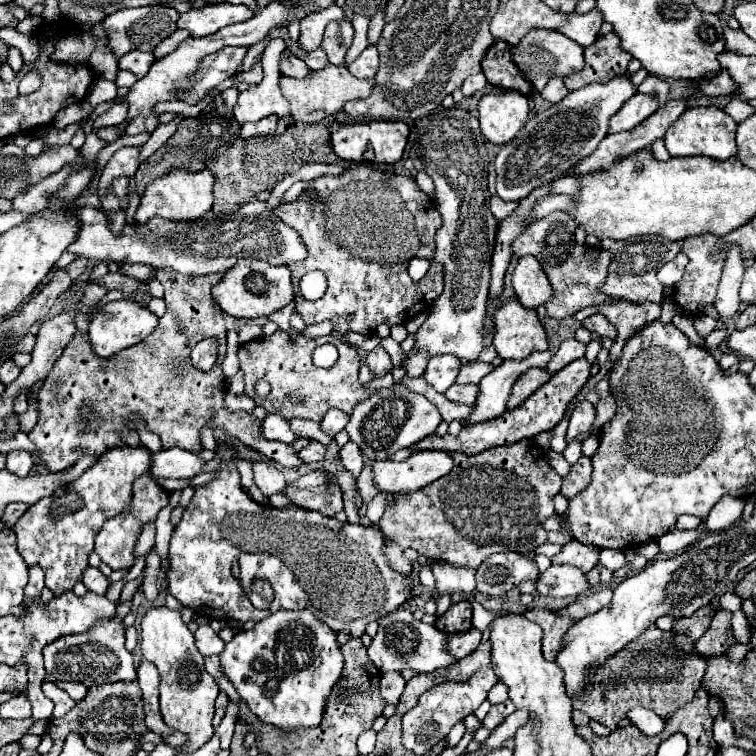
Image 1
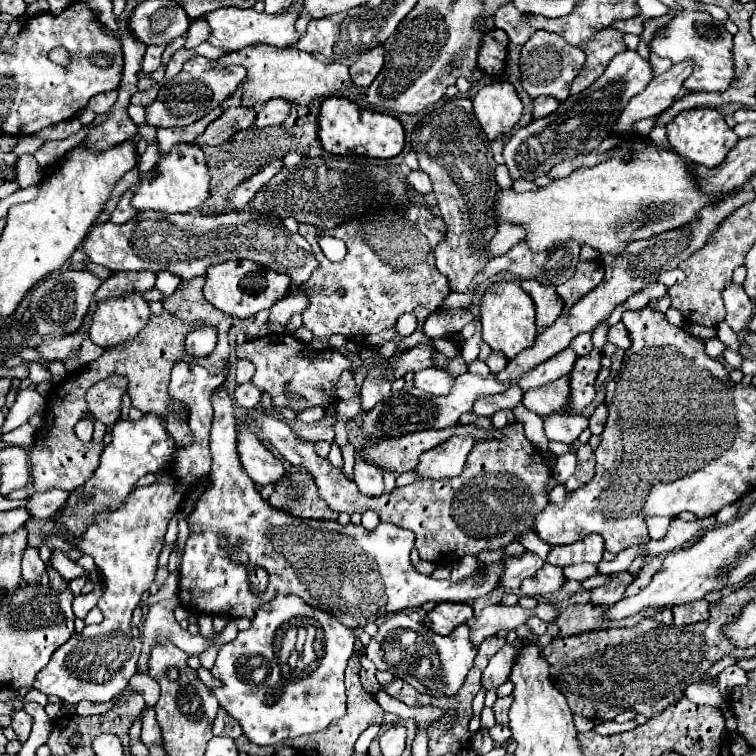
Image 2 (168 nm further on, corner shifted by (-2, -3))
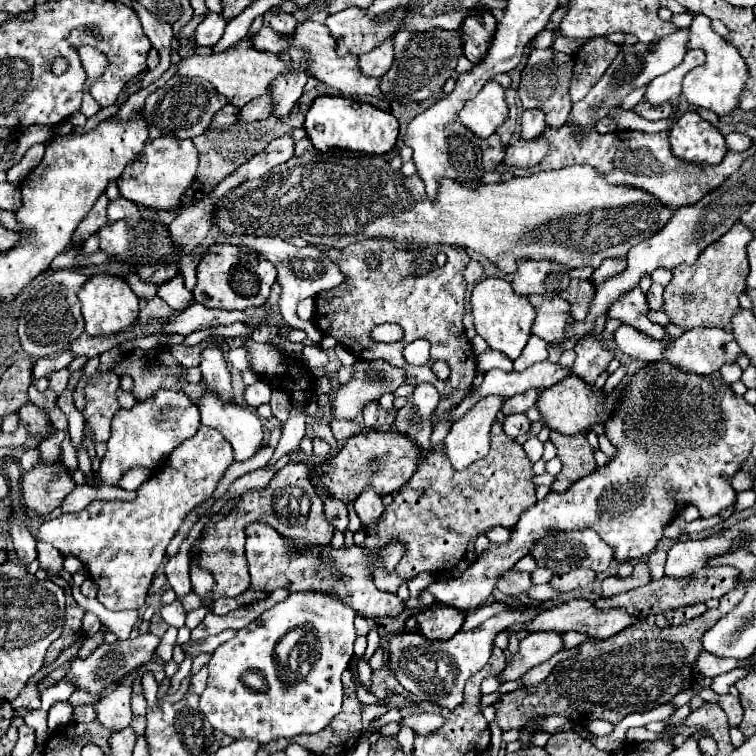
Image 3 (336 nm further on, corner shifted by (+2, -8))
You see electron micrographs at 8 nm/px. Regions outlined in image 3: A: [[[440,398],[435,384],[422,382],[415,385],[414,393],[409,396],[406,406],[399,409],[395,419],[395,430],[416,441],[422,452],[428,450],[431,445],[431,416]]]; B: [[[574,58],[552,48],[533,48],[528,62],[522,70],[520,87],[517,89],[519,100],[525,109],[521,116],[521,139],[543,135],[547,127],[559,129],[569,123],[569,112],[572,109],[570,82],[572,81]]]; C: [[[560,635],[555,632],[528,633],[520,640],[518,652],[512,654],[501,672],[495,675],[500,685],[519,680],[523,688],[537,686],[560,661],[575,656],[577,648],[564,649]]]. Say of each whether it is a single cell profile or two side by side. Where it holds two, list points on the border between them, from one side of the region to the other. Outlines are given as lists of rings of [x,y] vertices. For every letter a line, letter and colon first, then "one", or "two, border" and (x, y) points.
A: one
B: two, border (525, 109), (539, 107), (543, 112), (547, 126)
C: two, border (563, 649), (557, 651), (546, 661), (530, 667), (519, 679)

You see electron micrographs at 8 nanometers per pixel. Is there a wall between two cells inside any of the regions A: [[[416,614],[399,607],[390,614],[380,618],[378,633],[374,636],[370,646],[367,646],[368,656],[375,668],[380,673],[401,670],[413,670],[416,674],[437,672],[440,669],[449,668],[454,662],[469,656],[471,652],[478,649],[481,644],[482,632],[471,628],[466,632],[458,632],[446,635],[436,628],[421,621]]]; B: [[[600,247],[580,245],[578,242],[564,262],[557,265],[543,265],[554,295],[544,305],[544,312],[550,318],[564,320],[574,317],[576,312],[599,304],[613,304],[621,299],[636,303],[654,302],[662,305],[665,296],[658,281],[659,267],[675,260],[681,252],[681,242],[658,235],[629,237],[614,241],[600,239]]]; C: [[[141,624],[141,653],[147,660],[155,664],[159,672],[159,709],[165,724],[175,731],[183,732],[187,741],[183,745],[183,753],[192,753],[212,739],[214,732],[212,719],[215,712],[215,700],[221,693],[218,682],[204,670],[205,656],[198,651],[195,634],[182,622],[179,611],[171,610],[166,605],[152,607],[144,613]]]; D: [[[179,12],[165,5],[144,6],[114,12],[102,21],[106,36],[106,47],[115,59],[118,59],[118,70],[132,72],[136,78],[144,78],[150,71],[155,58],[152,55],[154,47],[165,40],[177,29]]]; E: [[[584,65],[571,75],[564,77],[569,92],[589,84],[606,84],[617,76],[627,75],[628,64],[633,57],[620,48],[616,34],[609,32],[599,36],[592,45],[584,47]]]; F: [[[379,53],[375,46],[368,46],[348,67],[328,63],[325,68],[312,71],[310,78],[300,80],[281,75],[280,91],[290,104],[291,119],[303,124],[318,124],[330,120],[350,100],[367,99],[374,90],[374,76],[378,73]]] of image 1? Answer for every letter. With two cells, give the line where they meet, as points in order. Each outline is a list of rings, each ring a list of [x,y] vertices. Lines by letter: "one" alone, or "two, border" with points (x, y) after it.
A: two, border (447, 635), (445, 637), (445, 649), (456, 660)
B: two, border (600, 247), (610, 252), (610, 261), (605, 280), (598, 288), (604, 294), (619, 299)
C: one
D: two, border (151, 53), (134, 49), (118, 59)
E: one
F: two, border (347, 67), (353, 75), (359, 78), (373, 79)

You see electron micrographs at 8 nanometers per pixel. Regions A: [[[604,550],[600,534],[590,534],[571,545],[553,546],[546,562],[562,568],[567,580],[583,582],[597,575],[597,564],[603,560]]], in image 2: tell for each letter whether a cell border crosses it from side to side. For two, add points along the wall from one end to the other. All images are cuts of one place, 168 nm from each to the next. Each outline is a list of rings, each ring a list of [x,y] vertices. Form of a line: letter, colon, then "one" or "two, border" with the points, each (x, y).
A: two, border (596, 564), (577, 563), (566, 565), (562, 568)

